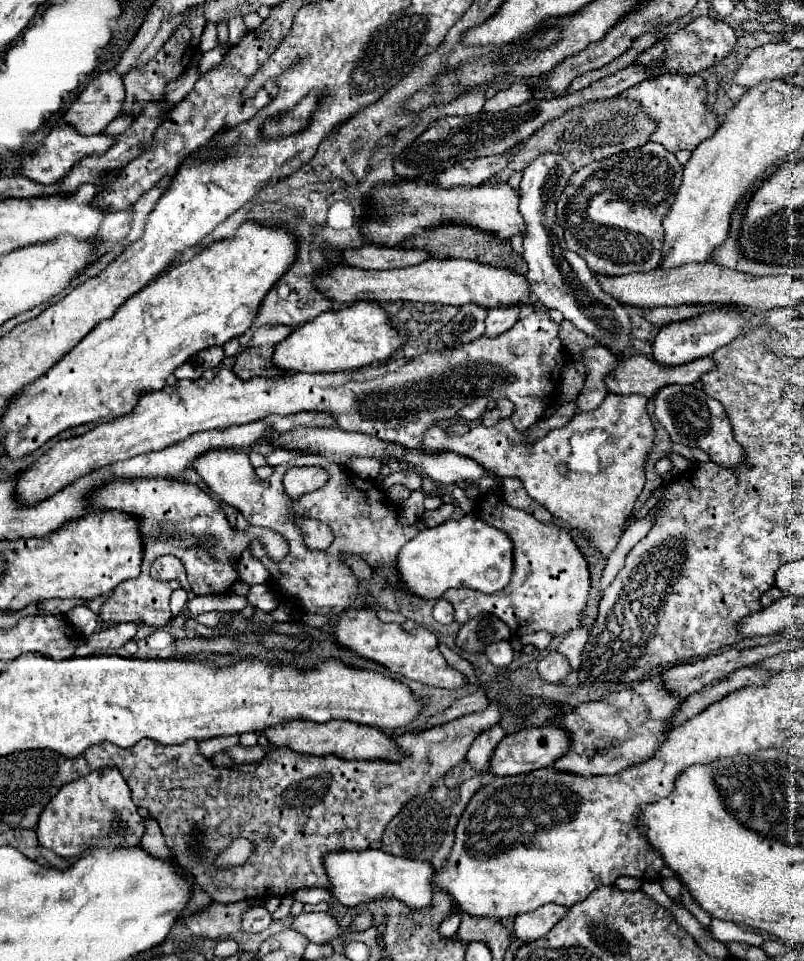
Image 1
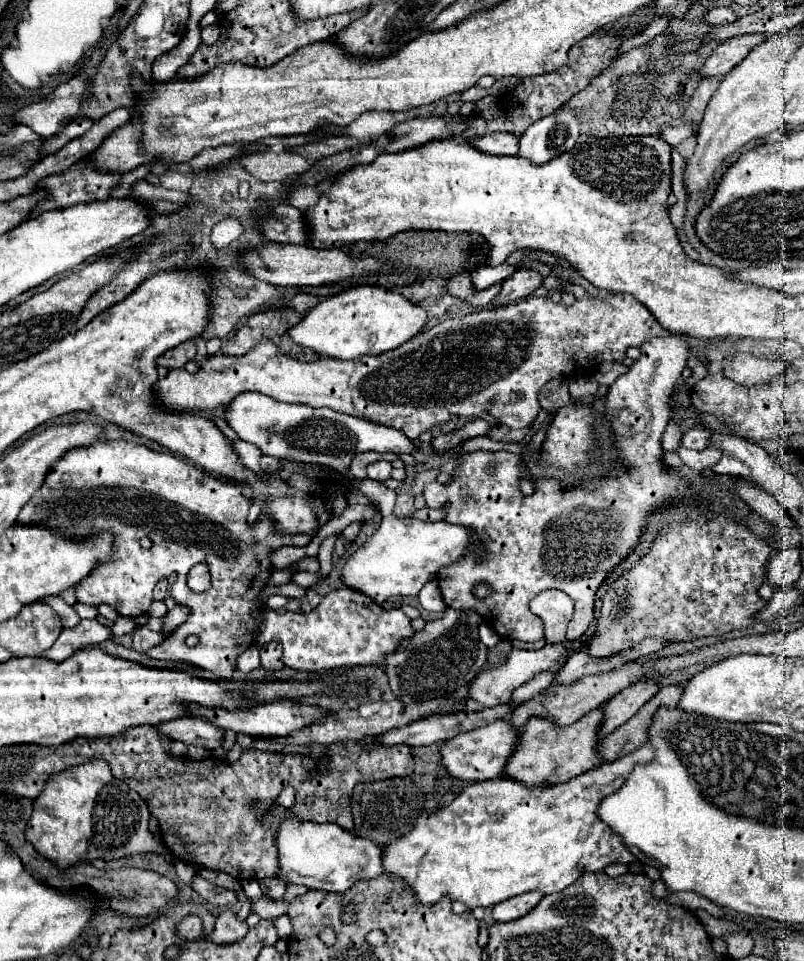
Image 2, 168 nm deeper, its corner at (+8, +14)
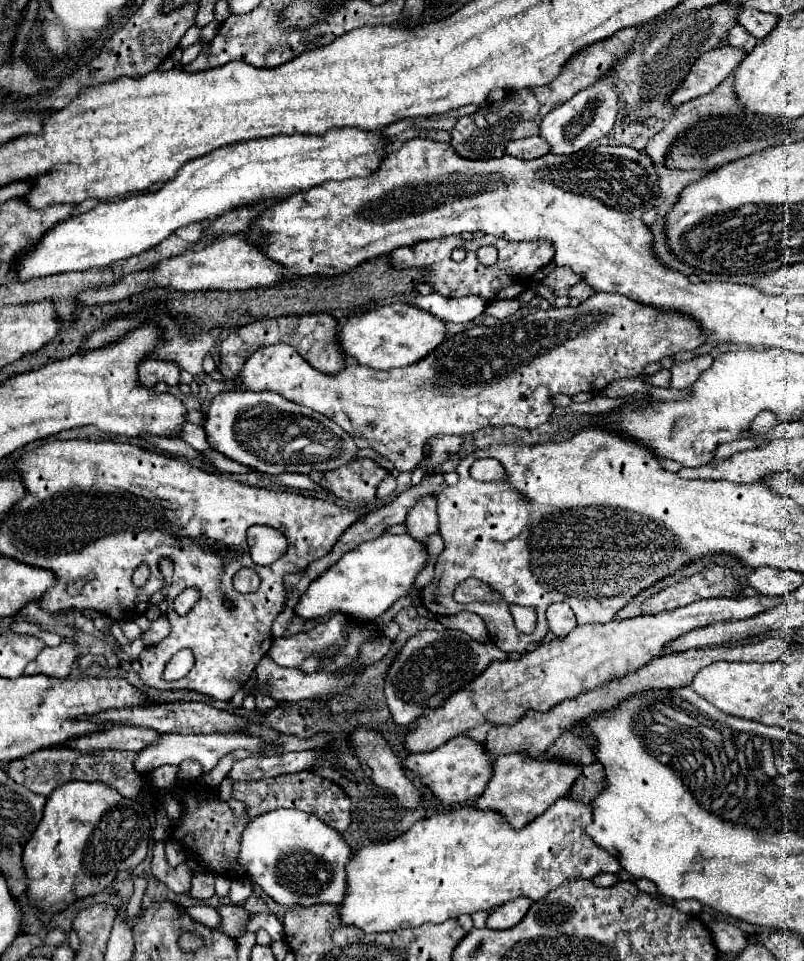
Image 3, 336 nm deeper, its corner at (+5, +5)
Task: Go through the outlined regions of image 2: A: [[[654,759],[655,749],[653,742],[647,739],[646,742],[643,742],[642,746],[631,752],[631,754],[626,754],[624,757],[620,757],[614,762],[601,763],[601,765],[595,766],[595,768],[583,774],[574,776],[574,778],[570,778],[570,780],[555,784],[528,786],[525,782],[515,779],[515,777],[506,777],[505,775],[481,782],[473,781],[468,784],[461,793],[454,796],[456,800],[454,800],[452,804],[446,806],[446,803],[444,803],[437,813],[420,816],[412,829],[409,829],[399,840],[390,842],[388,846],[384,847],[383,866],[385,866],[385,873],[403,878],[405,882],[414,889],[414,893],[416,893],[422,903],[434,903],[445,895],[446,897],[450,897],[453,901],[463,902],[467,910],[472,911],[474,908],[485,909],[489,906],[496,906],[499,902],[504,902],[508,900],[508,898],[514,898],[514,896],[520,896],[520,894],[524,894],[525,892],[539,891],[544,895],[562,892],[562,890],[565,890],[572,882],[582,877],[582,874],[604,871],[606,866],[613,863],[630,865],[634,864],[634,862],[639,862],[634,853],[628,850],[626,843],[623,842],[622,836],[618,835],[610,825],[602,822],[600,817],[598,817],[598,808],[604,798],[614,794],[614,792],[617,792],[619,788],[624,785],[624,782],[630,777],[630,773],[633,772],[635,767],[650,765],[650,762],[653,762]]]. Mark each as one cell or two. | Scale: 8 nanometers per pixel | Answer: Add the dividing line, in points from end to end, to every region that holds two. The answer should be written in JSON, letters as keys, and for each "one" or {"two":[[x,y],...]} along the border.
{"A":"one"}

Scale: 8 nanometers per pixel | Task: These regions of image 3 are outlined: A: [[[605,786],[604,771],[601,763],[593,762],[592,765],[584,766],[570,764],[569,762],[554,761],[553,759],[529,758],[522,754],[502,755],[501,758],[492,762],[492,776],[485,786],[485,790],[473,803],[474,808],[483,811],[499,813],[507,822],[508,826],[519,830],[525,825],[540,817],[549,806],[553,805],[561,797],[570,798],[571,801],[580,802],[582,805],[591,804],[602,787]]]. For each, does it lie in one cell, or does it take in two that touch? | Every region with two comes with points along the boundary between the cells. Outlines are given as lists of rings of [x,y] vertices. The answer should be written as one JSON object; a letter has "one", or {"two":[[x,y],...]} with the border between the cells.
{"A":{"two":[[582,768],[565,793],[566,796]]}}

